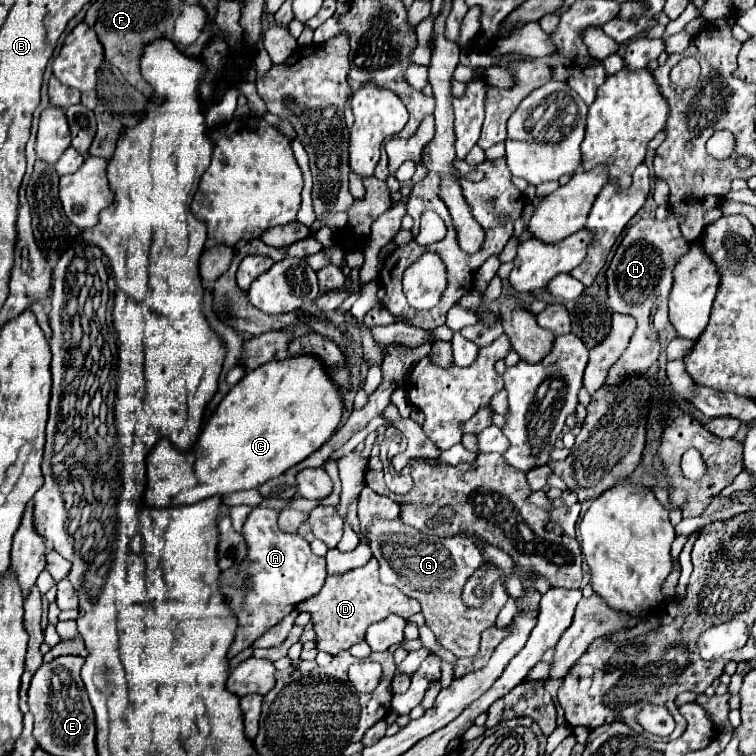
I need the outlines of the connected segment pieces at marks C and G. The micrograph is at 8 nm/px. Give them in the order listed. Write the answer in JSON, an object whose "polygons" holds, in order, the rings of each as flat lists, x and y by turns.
{"polygons":[[[297,355,297,357,289,357,289,359,275,359,275,361,267,361,263,363,263,367,257,367,255,371,249,371,235,387,231,387,231,391,227,393,227,397,219,403,217,411,211,415,211,419,207,421,207,425,203,427,199,441,195,445,195,449,189,455,181,455,167,439,161,439,153,451,147,457,147,489,145,489,145,501,151,507,173,507,173,505,193,505,201,499,207,499,211,495,225,495,225,493,235,493,235,491,243,491,243,489,255,489,261,487,267,479,279,477,281,473,285,473,289,467,301,463,303,459,307,459,311,453,315,453,319,447,323,447,323,443,327,443,327,439,331,439,331,435,337,431,341,417,343,417,343,391,333,383,333,379,329,377,327,369,323,367,321,359,315,359,315,355]],[[373,519,369,547,379,561,379,577,387,585,399,587,405,595,415,597,421,603,421,613,431,625,437,641,443,649,455,657,475,657,481,647,481,633,495,625,499,611,507,601,507,591,497,581,487,597,485,605,471,609,461,603,463,569,477,569,483,565,483,555,471,537,437,537,423,535,421,531,397,521]]]}

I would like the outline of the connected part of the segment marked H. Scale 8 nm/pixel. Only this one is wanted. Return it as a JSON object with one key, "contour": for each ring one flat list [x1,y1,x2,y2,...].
{"contour":[[641,219,639,223,633,223,627,229,607,269,607,299,613,311,635,317,637,329,625,353,619,357,615,367,609,369,607,383,619,383,619,379,631,373,643,373,649,369,651,363,657,361,659,339,657,339,657,331,653,329,653,315,657,311,657,305,669,297,675,263,679,263,679,259,687,251,689,251,689,243,683,239,679,231,679,223,673,219,671,221]]}

